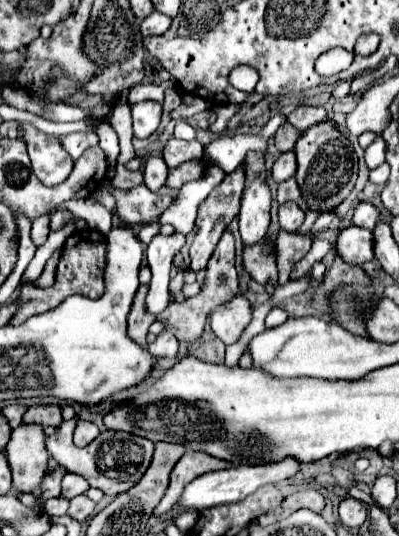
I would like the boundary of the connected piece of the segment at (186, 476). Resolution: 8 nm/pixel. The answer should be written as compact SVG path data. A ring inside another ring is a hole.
M186 452L178 460L178 464L174 466L172 476L170 476L170 486L168 486L164 498L160 500L160 506L156 506L154 514L160 516L160 514L170 512L176 506L176 502L178 502L178 498L180 498L180 494L188 482L192 482L194 478L198 478L206 472L222 470L222 468L226 468L226 464L228 464L226 460L214 458L214 456L204 454L204 452Z

